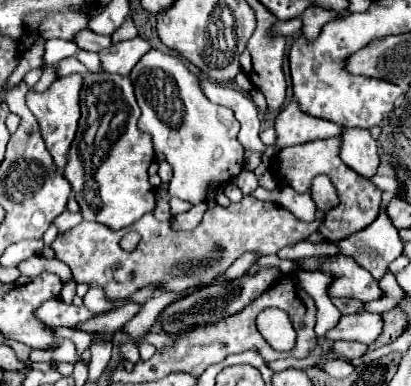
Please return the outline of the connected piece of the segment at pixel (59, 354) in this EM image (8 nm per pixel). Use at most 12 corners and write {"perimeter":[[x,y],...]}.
{"perimeter":[[70,339],[58,341],[56,349],[32,351],[32,361],[84,361]]}

